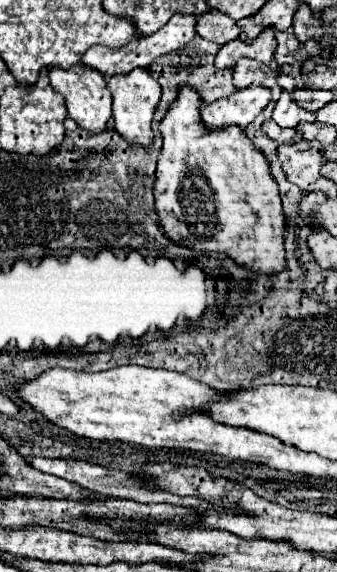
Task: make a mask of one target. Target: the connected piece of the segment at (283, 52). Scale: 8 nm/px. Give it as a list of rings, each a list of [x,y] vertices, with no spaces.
[[[292,30],[276,32],[278,48],[274,52],[274,60],[278,64],[290,64],[290,62],[304,62],[310,56],[320,54],[320,44],[316,40],[306,40],[306,44],[298,44],[298,38],[292,34]]]

